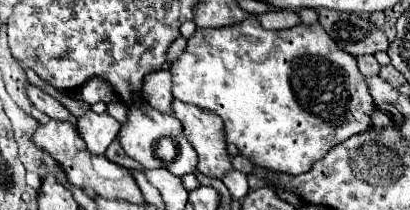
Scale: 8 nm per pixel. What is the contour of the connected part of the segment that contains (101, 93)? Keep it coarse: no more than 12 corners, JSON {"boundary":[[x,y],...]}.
{"boundary":[[98,77],[82,85],[80,93],[88,105],[110,103],[114,89]]}

